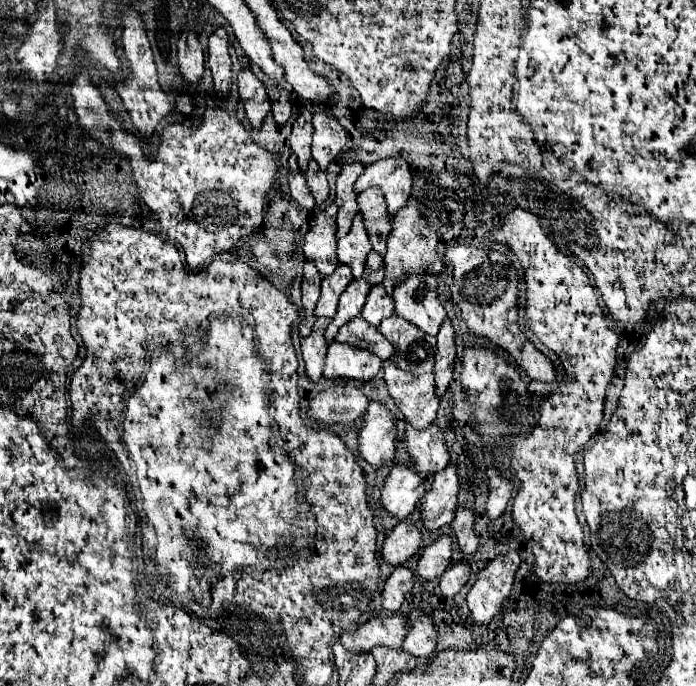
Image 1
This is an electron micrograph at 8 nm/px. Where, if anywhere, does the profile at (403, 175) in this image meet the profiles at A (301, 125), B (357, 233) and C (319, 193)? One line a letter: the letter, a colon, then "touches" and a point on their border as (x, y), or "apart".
A: apart
B: apart
C: apart

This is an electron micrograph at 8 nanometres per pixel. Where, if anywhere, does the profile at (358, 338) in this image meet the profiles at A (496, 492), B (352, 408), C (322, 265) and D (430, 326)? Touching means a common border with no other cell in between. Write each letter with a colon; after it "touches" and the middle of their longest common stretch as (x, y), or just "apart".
A: apart
B: apart
C: apart
D: apart

